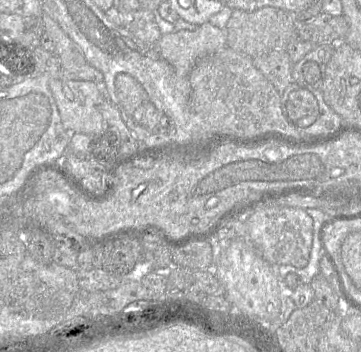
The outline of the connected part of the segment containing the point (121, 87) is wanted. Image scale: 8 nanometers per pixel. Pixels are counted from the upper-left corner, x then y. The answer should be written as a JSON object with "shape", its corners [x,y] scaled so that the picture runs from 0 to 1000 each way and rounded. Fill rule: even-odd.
{"shape":[[[330,207],[319,222],[319,250],[332,295],[380,349],[407,366],[438,358],[440,315],[371,219]]]}

